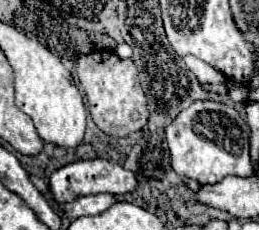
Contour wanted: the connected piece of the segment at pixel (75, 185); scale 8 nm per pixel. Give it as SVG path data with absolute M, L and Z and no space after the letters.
M102 158L78 160L78 162L72 162L72 164L66 164L66 166L58 168L56 172L52 172L52 176L50 176L50 190L54 194L54 200L58 200L58 202L72 202L78 196L100 194L100 192L126 194L126 192L134 192L136 186L138 186L136 176L130 170L124 170L120 164L108 162L108 160L102 160Z

